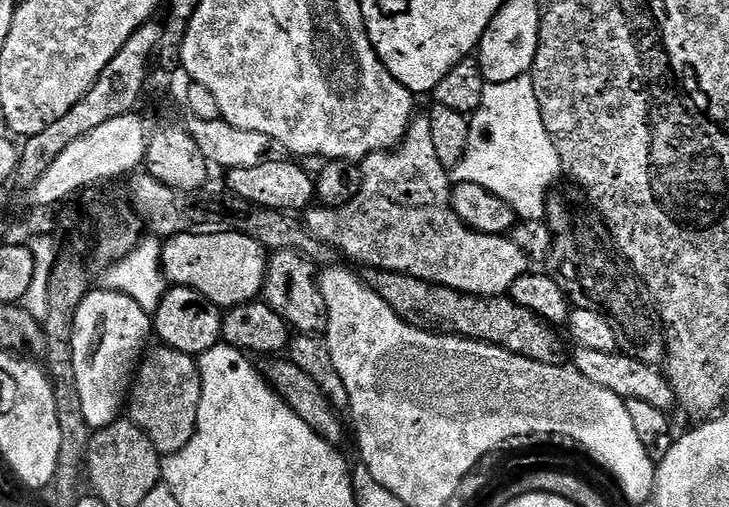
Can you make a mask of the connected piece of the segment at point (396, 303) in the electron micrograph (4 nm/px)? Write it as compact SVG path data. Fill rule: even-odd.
M365 267L362 279L369 288L394 310L407 324L425 330L435 330L441 334L462 336L466 340L478 340L504 348L515 356L530 358L543 364L563 365L564 344L555 327L547 324L538 314L518 306L511 295L471 296L441 284L431 284L410 274L391 272L381 268Z

